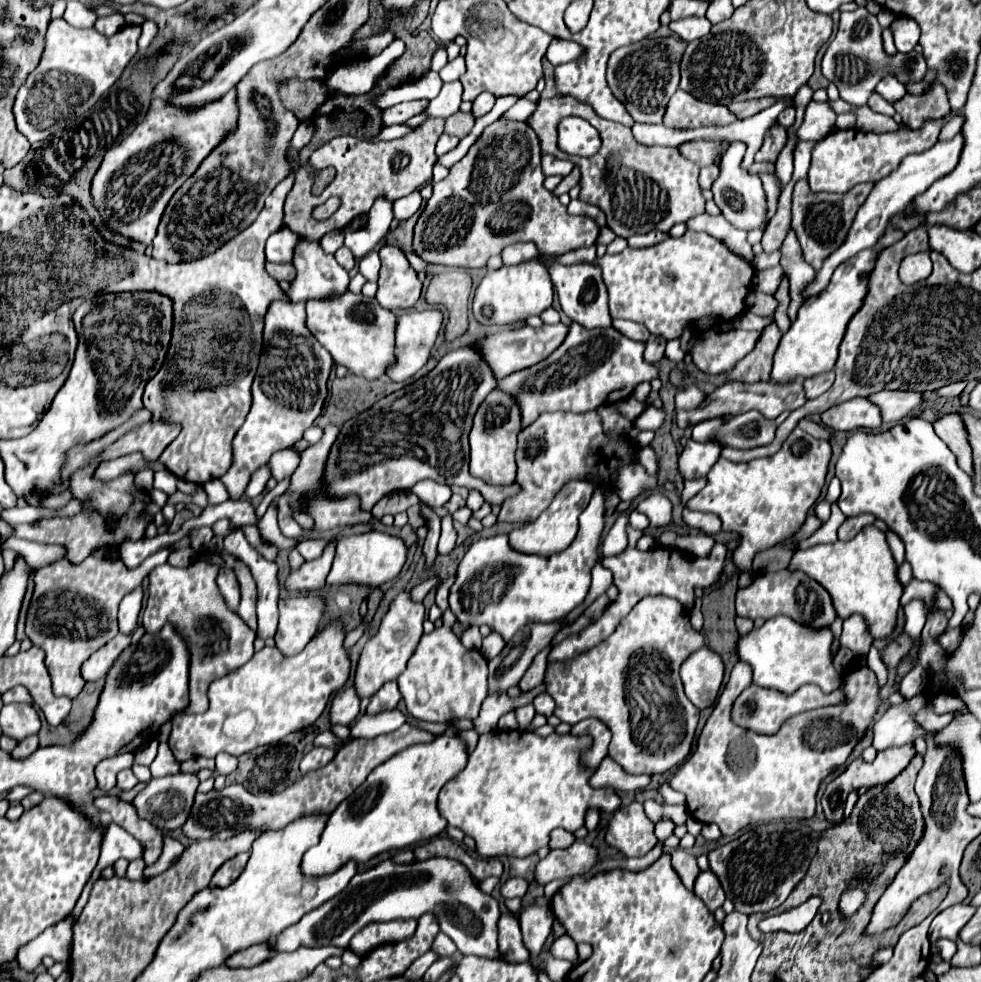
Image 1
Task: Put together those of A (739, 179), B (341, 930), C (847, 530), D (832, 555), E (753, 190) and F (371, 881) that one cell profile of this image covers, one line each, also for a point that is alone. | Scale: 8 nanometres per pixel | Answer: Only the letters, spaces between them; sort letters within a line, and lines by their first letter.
A E
B F
C
D

